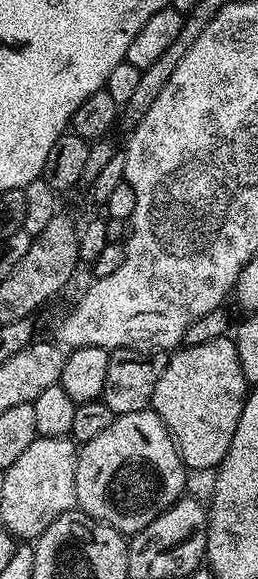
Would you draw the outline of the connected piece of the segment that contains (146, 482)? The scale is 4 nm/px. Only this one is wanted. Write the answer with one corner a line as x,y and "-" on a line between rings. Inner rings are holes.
153,409
120,414
112,424
108,424
108,428
104,428
104,432
100,432
100,436
96,436
96,440
85,443
78,451
76,506
98,522
116,528
123,536
133,536
187,493
186,477
188,471
182,457
178,455
174,437
168,432
164,420
160,420

